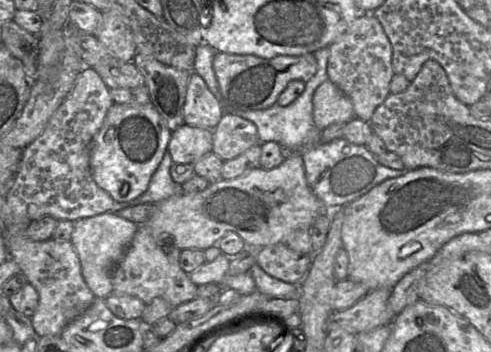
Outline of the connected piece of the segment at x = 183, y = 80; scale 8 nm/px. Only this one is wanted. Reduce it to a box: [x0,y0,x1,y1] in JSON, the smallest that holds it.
[132,53,191,132]

